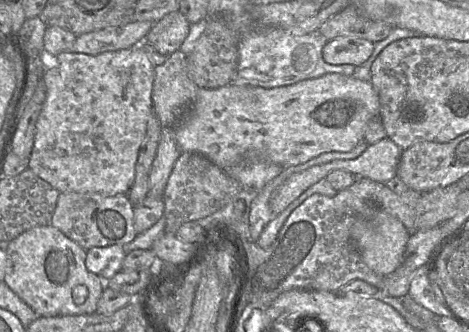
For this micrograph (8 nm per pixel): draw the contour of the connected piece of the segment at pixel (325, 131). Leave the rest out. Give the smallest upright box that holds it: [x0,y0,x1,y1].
[175,73,380,171]

